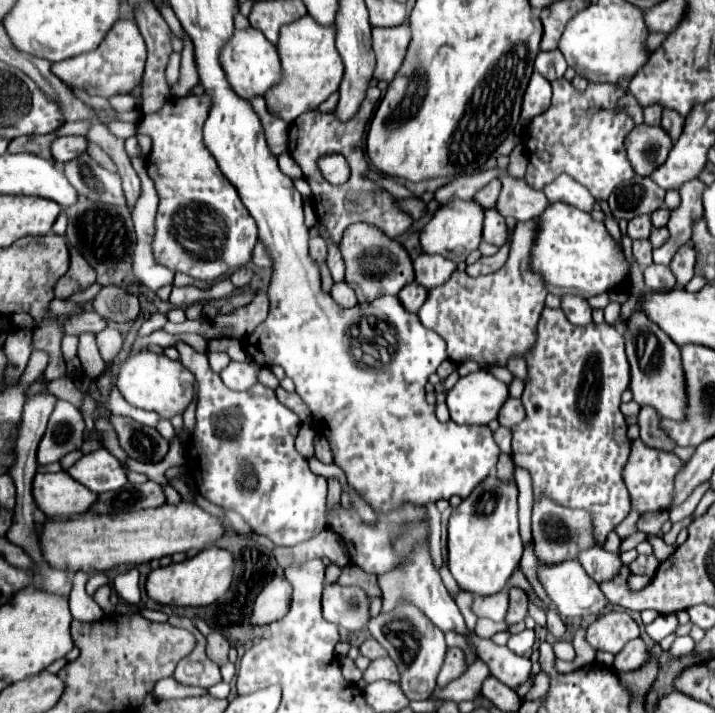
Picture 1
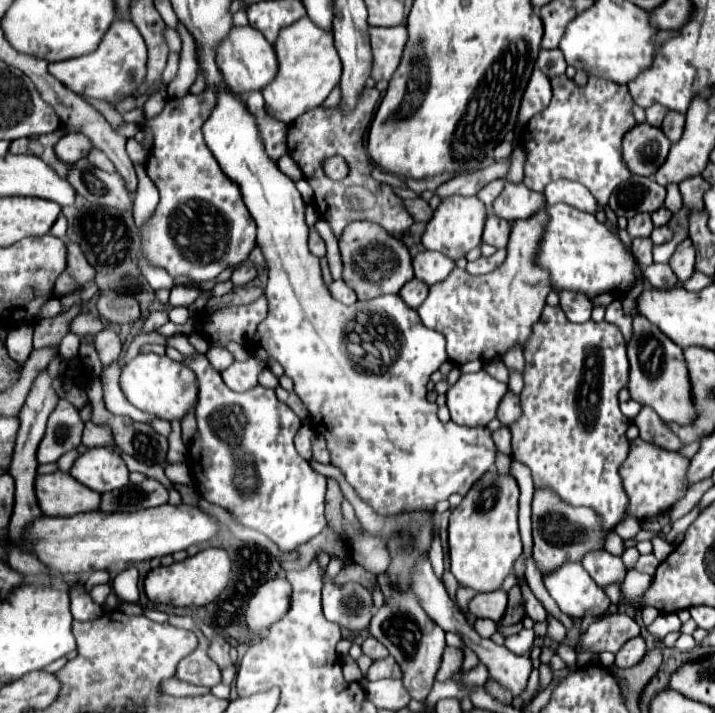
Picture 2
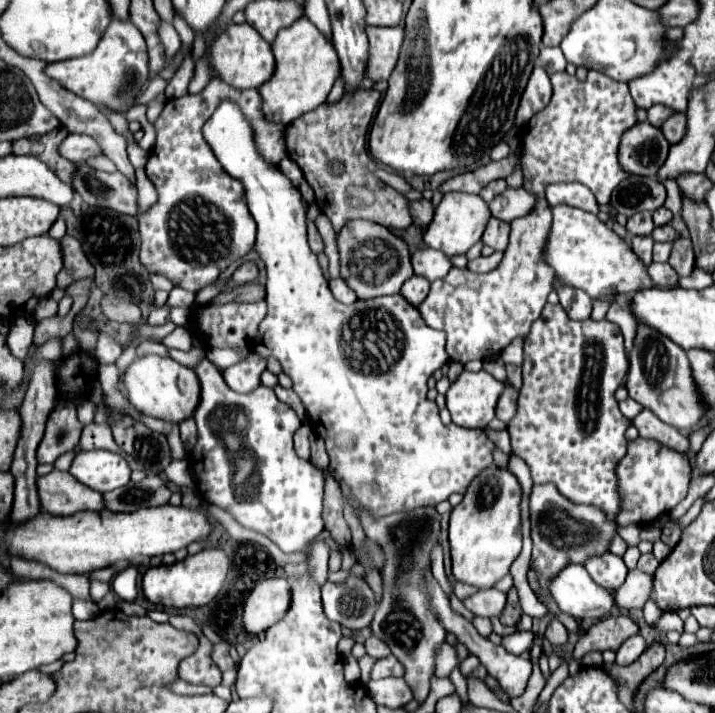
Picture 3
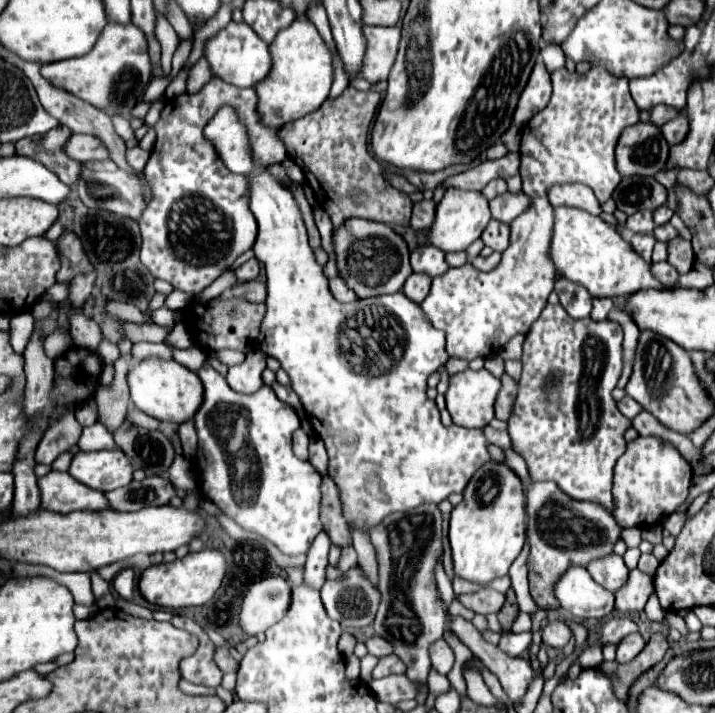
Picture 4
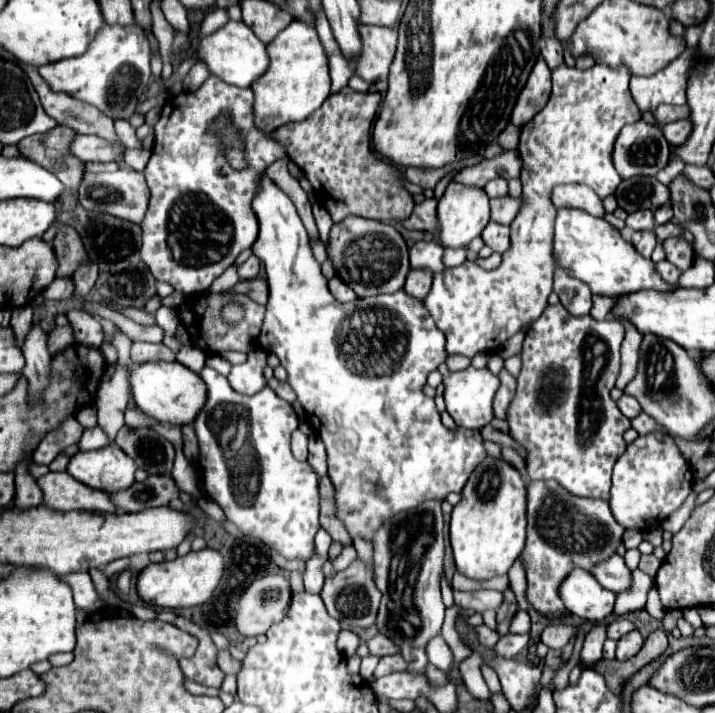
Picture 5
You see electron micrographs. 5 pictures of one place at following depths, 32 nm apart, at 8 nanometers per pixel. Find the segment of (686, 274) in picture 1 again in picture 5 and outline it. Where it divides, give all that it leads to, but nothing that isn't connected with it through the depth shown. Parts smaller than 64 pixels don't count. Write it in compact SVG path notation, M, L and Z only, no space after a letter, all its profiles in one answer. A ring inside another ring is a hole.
M682 236L666 240L664 242L664 250L666 250L666 260L672 262L680 272L686 272L694 262L692 244L686 242Z

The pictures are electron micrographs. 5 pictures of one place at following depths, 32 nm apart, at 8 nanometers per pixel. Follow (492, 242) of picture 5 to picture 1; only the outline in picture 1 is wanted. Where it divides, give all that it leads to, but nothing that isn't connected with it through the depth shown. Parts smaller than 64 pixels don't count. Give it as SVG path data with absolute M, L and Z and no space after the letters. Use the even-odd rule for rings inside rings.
M494 208L486 210L486 214L484 214L482 238L490 244L496 244L496 246L502 246L506 242L506 222L498 214L498 210L494 210Z

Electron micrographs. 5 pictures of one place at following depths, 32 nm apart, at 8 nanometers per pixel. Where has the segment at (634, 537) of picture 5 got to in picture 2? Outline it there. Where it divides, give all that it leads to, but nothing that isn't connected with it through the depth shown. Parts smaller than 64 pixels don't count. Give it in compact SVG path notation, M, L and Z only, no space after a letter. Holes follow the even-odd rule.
M628 516L624 522L620 522L620 526L614 528L614 532L622 538L622 540L630 540L638 534L640 526L638 526L638 518L636 516Z

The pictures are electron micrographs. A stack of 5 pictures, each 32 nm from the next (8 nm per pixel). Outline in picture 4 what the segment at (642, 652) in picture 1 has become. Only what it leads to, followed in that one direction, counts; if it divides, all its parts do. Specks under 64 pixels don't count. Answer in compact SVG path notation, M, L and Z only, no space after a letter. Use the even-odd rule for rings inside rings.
M636 632L636 634L630 634L628 638L624 638L620 644L618 644L618 650L616 650L616 662L618 664L626 664L626 662L632 662L642 650L644 650L646 642L644 638Z

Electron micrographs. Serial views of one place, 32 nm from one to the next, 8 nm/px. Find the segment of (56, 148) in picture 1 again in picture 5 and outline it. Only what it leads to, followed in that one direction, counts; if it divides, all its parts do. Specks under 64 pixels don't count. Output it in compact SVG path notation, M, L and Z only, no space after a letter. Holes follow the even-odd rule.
M76 134L70 146L70 154L80 158L82 162L112 162L118 156L118 148L98 136Z

